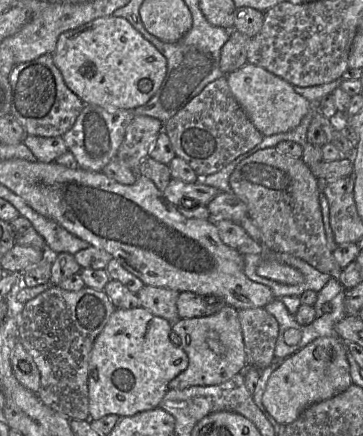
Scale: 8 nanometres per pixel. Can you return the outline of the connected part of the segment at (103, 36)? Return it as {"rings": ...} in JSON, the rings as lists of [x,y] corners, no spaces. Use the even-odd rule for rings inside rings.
{"rings":[[[105,16],[60,34],[53,56],[67,87],[84,104],[133,110],[146,104],[160,88],[167,60],[131,23]]]}

